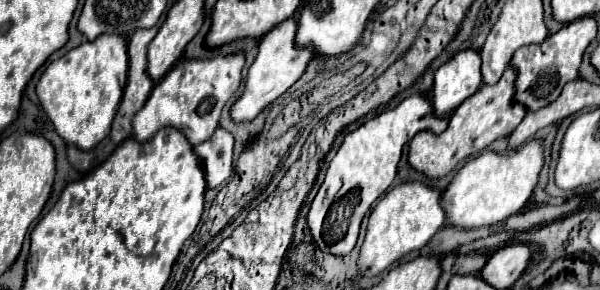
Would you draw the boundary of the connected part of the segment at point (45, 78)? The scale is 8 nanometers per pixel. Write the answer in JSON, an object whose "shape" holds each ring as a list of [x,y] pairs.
{"shape":[[[103,34],[95,42],[85,42],[69,50],[61,60],[53,60],[37,82],[41,108],[51,118],[55,132],[81,150],[95,148],[107,134],[123,96],[127,80],[127,40]]]}

